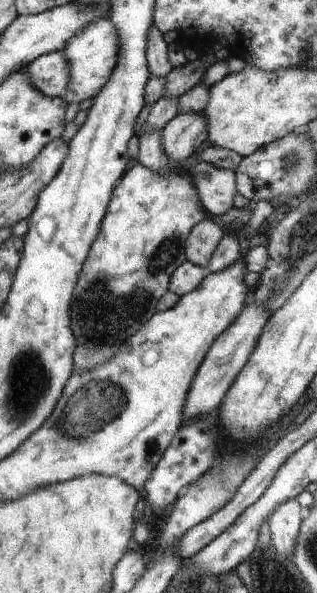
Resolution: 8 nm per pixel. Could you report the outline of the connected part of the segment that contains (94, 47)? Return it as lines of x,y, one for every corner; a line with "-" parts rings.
108,19
95,21
82,34
75,37
66,47
65,55
71,68
71,82
68,90
62,97
68,104
80,103
87,98
94,98
111,80
113,71
116,70
120,58
120,42
117,26

